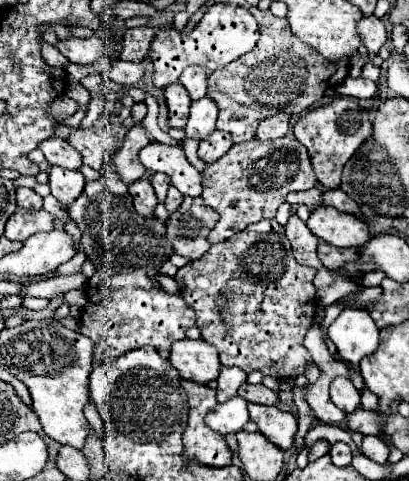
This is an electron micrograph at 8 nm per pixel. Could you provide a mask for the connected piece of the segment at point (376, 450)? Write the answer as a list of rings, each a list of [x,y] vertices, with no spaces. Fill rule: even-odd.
[[[364,435],[360,449],[366,457],[370,457],[376,463],[386,463],[386,459],[388,459],[388,445],[380,437]]]

